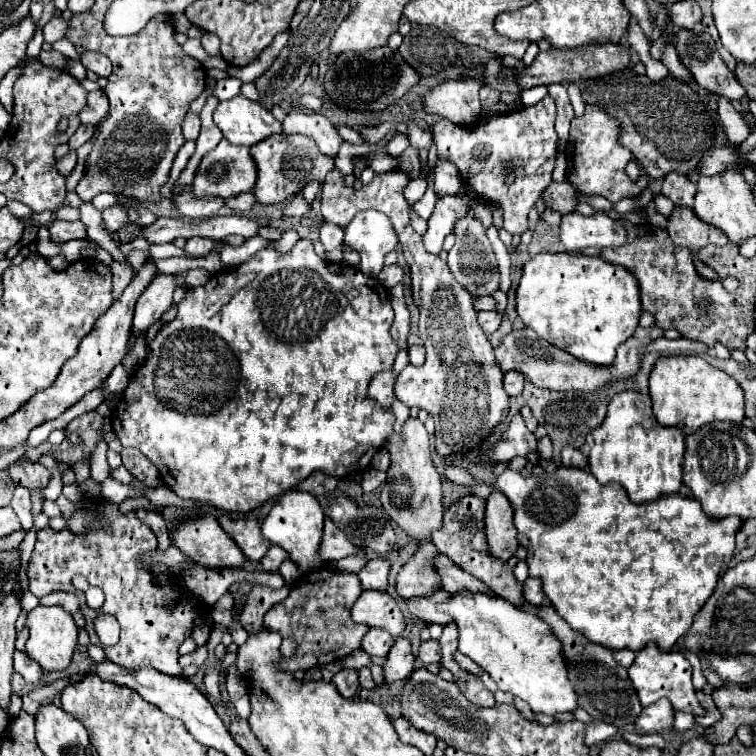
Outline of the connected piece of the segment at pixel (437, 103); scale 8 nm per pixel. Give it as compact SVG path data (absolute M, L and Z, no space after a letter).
M447 80L425 94L425 110L429 114L441 114L459 126L475 124L481 108L481 88L483 84L477 80Z

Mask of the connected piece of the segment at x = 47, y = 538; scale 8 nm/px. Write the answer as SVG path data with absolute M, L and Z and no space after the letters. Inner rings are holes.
M97 498L93 500L93 510L87 512L87 518L107 518L107 526L105 528L93 528L91 532L85 532L85 534L71 534L69 530L61 530L61 532L55 532L51 528L43 528L37 532L37 542L35 542L35 548L33 548L33 554L31 554L31 560L29 560L29 568L27 568L27 574L29 574L29 592L35 594L37 598L53 592L53 590L63 590L63 592L73 592L77 598L79 598L79 610L83 612L85 616L85 630L89 632L89 638L91 638L91 644L99 646L105 650L105 656L125 668L137 668L137 666L151 666L163 674L169 674L169 676L183 676L183 668L179 664L179 646L181 642L191 634L193 630L193 618L199 614L199 602L193 598L193 594L189 594L185 588L171 588L171 586L157 586L149 574L147 568L137 568L137 558L143 550L155 550L157 548L157 538L155 534L151 532L151 528L147 524L143 524L135 512L129 512L129 514L119 514L119 504L111 504L107 502L105 498ZM75 574L81 574L87 578L87 582L91 586L99 586L103 592L105 592L105 604L99 608L99 610L93 610L87 606L85 602L85 592L73 588L71 584L71 578ZM99 612L105 612L105 614L111 614L117 618L119 626L121 626L121 640L119 644L115 646L103 646L93 630L93 620Z

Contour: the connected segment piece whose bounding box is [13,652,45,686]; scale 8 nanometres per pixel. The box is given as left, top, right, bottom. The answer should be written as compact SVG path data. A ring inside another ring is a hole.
M15 652L13 660L15 660L15 672L19 672L19 674L25 678L27 684L37 684L37 686L43 684L45 674L43 674L41 666L37 666L37 662L33 662L33 660L31 660L27 654L23 654L23 652Z

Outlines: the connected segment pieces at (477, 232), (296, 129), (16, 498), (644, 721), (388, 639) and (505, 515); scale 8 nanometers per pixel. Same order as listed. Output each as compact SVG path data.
M465 214L465 218L457 220L453 234L455 234L455 244L449 250L449 260L447 260L453 276L473 296L489 296L499 286L499 270L495 266L495 254L491 242L485 236L485 226L471 214Z
M293 106L289 110L287 122L283 122L283 128L285 128L285 134L303 134L313 138L317 148L327 156L335 156L343 142L337 130L333 128L333 124L325 116L317 112L301 110L301 106Z
M23 486L15 488L11 508L15 510L17 518L21 520L23 530L29 530L33 526L33 516L31 516L31 494L27 488L23 488Z
M667 698L657 700L655 704L643 708L641 716L635 722L635 728L639 734L653 734L653 732L663 732L673 728L673 718L675 710Z
M371 628L361 642L361 648L369 654L369 656L387 656L387 652L391 650L395 638L381 628Z
M491 492L485 506L485 538L489 554L501 562L507 562L517 550L517 530L513 526L513 510L505 494Z

